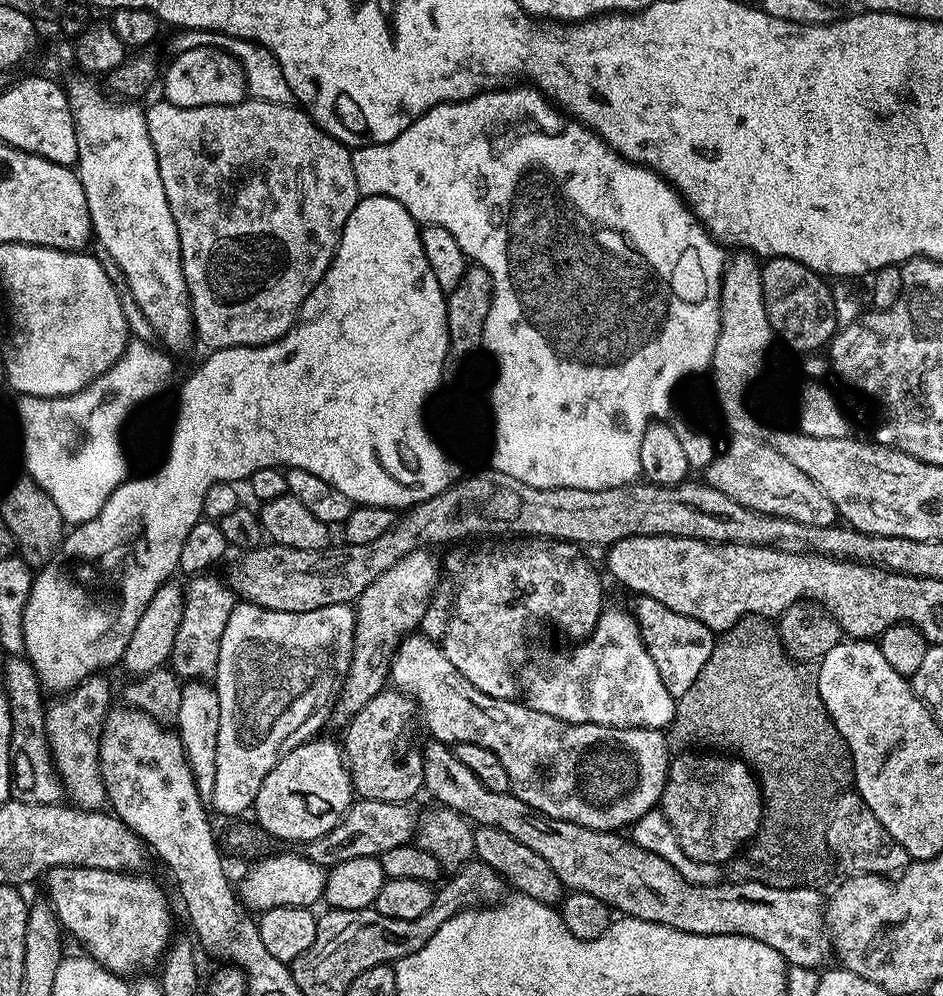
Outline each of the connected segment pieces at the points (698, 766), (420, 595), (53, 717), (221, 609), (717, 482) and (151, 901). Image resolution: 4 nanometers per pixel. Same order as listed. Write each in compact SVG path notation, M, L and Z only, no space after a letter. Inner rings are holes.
M696 750L681 753L671 757L659 811L676 831L678 842L690 859L703 864L727 865L760 831L764 817L760 782L742 760L724 754L701 754Z
M426 548L406 554L386 574L378 574L366 590L354 602L356 613L356 645L352 651L352 661L348 674L334 705L335 719L341 722L353 720L378 693L385 691L392 670L392 656L405 636L415 633L420 627L420 620L426 614L428 605L442 579L442 564L432 557L433 553Z
M97 674L86 678L81 684L70 689L69 692L57 695L53 699L56 701L53 704L51 701L44 713L46 738L50 746L50 754L56 767L56 773L60 776L60 785L64 788L67 799L75 807L81 808L83 812L99 812L106 804L104 783L100 773L100 739L102 738L104 723L114 704L114 701L112 701L112 688L108 685L106 677L107 675Z
M196 574L184 588L184 609L178 630L174 634L170 668L177 677L188 682L208 678L216 671L214 653L220 648L222 630L236 609L238 597L223 579L216 574Z
M733 435L731 439L732 441L725 448L723 445L722 451L706 469L706 483L711 488L764 516L781 516L787 520L802 522L806 526L833 526L837 523L838 513L834 502L830 502L830 498L826 498L826 494L822 494L819 486L810 478L806 478L806 474L802 474L798 466L786 462L786 458L778 454L778 450L771 448L763 439L756 440L755 435Z
M50 868L43 877L42 883L48 887L47 895L50 897L52 909L56 911L56 916L60 920L63 931L68 932L76 940L81 940L84 943L83 951L92 959L97 960L103 968L110 970L115 976L125 978L131 977L131 972L140 972L143 968L148 968L152 963L159 961L165 954L165 949L168 948L170 941L173 939L172 932L172 912L168 909L168 900L164 897L164 892L152 880L147 880L146 877L140 876L144 874L129 874L127 872L111 872L110 870L94 870L93 868Z

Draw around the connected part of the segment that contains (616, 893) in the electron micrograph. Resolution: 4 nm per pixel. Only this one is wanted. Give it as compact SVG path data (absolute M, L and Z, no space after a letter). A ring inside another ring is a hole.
M429 739L423 745L424 754L424 786L423 791L429 792L436 799L437 805L454 810L458 815L463 816L465 820L473 825L482 828L493 828L494 830L502 830L502 834L510 834L510 838L514 838L514 842L522 842L522 846L530 846L530 850L534 850L534 854L538 854L542 858L546 858L546 862L550 862L550 870L554 870L554 874L558 874L558 878L564 884L565 889L574 892L585 892L586 894L594 894L594 898L598 898L602 903L607 904L609 909L615 910L617 913L625 916L633 916L634 918L642 918L646 922L654 922L655 924L665 924L674 930L682 930L690 934L734 934L735 936L745 936L746 938L754 938L758 942L766 942L766 946L774 946L774 950L778 950L778 954L782 954L782 958L793 968L815 968L823 969L825 965L833 959L834 941L828 931L826 923L826 900L822 895L816 893L815 887L811 888L771 888L765 884L758 882L717 882L714 884L692 884L685 876L678 874L678 870L674 866L670 866L670 862L666 862L664 858L653 852L645 852L644 849L632 843L631 839L622 837L623 835L616 832L599 832L598 830L590 830L586 826L578 826L574 822L566 822L558 818L550 818L543 816L541 812L534 811L530 806L526 806L526 802L522 802L522 798L512 795L511 791L499 792L498 790L490 790L486 786L482 786L482 782L478 778L474 778L474 773L465 766L463 762L458 762L455 751L449 745L443 744L440 740Z

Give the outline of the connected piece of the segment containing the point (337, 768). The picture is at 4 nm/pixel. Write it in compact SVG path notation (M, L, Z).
M313 738L297 743L284 756L262 782L254 805L255 823L276 840L307 842L322 838L348 812L354 803L352 775L348 772L341 745L332 740Z

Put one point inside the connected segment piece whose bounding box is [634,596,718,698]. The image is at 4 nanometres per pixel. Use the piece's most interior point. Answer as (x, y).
(679, 645)

